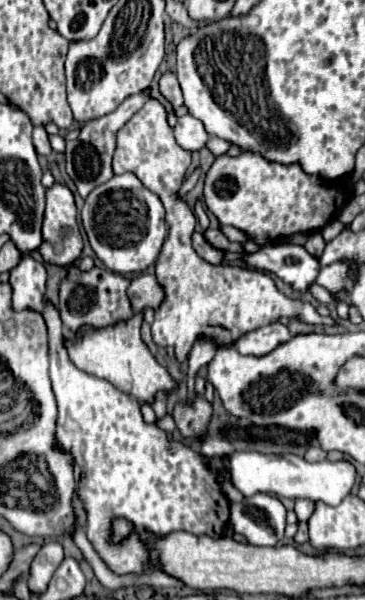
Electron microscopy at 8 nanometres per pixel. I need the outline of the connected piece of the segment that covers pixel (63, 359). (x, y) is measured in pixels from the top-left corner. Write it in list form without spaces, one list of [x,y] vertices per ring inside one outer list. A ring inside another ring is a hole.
[[[46,302],[46,312],[42,312],[48,338],[50,338],[50,378],[52,388],[58,402],[58,420],[56,420],[56,438],[60,444],[74,456],[80,464],[82,474],[76,486],[76,492],[82,500],[86,510],[86,536],[98,556],[106,562],[106,566],[118,574],[152,574],[160,568],[150,562],[152,546],[142,540],[142,534],[152,534],[156,538],[166,538],[172,532],[190,532],[194,536],[210,536],[222,538],[226,532],[226,522],[230,520],[230,502],[224,494],[224,486],[220,482],[220,472],[224,470],[224,478],[232,480],[230,470],[224,466],[222,458],[206,458],[202,452],[194,450],[192,446],[174,440],[170,434],[160,430],[154,424],[144,422],[140,404],[130,396],[114,388],[108,380],[96,378],[88,372],[78,370],[64,348],[64,334],[62,334],[62,320],[58,310]],[[122,518],[132,524],[132,532],[122,538],[120,542],[112,540],[114,520]]]

